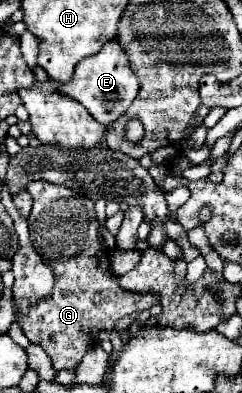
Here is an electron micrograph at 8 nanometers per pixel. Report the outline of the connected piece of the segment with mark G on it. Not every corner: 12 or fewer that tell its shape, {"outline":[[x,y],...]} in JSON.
{"outline":[[32,180],[34,250],[54,290],[16,322],[74,370],[160,296],[120,288],[90,198]]}

